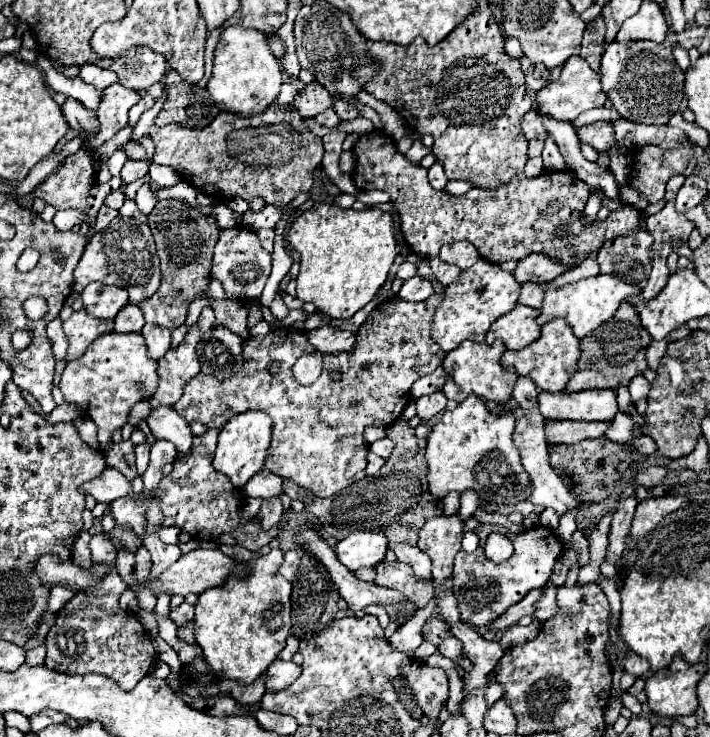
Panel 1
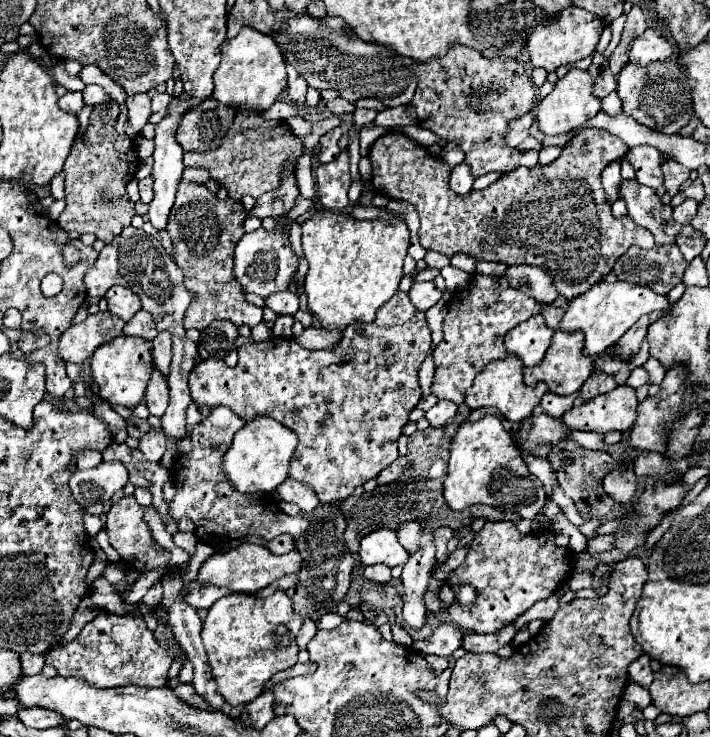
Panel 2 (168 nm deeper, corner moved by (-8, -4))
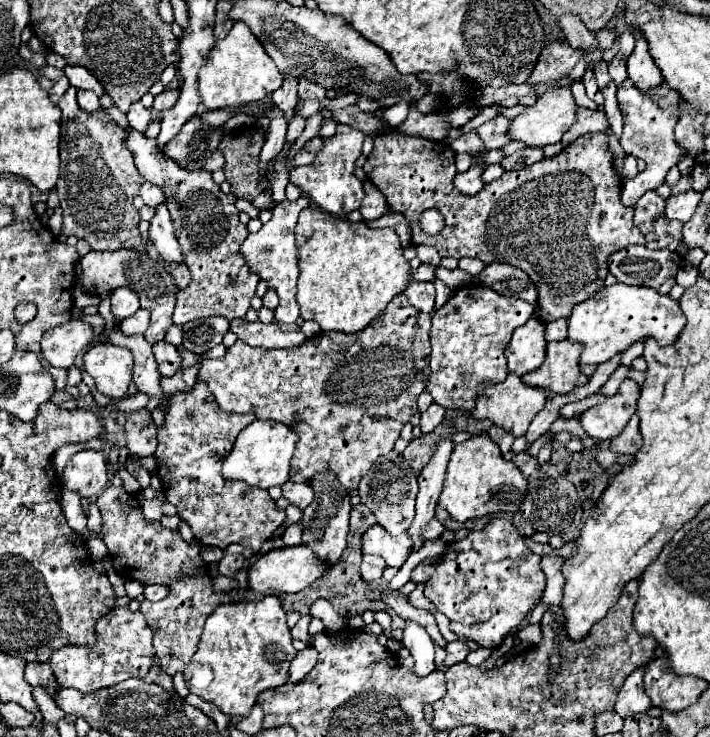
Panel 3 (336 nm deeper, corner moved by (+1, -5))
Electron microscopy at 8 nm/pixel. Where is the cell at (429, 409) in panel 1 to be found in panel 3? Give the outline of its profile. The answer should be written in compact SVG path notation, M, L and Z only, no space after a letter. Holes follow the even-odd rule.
M431 403L431 407L425 413L421 413L421 423L419 423L421 431L423 433L433 431L443 421L443 417L445 417L445 407L441 407L437 403Z

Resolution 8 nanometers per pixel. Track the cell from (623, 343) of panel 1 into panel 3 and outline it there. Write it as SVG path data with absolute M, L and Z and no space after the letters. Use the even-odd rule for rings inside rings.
M601 393L589 395L589 397L581 399L581 401L575 401L575 403L569 403L569 405L565 405L565 407L561 407L561 416L567 417L567 419L577 417L577 415L581 415L585 409L589 409L589 407L593 407L593 405L597 405L597 403L605 401L605 399L607 399L607 397L605 397L605 395L601 395Z

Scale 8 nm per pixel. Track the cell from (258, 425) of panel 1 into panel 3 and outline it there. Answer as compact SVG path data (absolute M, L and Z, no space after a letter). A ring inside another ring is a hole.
M253 421L245 427L235 439L233 451L223 461L223 477L239 479L247 485L255 485L261 489L269 489L273 485L283 485L289 477L289 463L293 457L293 449L297 443L297 435L277 421Z

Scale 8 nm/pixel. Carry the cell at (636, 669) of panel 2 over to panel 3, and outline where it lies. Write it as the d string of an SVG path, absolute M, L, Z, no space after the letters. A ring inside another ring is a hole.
M639 667L625 679L625 685L619 691L619 699L615 703L615 713L629 717L635 713L645 713L649 707L651 701L643 691L643 667Z

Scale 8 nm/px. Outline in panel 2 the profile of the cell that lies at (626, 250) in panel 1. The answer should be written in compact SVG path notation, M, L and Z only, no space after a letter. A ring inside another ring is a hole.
M676 244L654 246L652 250L632 246L614 264L618 280L650 286L658 294L668 294L676 284L680 284L684 270L686 260Z

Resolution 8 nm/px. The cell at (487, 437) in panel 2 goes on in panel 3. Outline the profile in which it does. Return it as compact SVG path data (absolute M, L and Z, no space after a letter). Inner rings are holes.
M487 433L473 435L471 439L453 447L451 459L447 463L445 483L439 497L439 507L443 507L455 521L467 521L473 517L485 517L499 511L519 511L527 495L527 481L523 473L507 459L503 459L497 443L493 443Z

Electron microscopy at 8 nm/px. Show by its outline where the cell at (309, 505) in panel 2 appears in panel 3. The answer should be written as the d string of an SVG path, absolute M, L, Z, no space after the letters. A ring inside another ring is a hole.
M287 481L281 485L281 491L283 491L283 497L289 499L289 503L299 509L305 509L313 501L313 487L309 483Z

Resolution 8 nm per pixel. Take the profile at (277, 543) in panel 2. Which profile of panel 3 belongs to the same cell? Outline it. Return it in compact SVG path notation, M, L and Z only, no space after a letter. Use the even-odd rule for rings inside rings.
M291 525L283 531L281 535L281 541L285 547L295 547L295 545L301 545L301 525Z

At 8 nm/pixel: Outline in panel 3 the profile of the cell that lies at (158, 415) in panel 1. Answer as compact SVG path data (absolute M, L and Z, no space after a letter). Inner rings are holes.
M113 329L107 337L107 341L119 345L119 347L127 347L133 353L135 359L135 369L133 369L133 381L139 389L139 393L145 393L149 399L151 397L161 397L163 389L161 389L161 375L157 373L157 363L153 361L153 353L151 353L151 343L147 343L147 339L143 335L121 335L117 329Z

